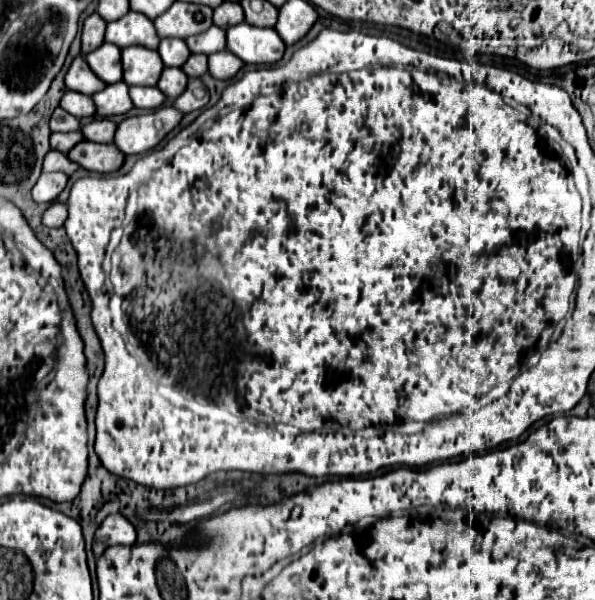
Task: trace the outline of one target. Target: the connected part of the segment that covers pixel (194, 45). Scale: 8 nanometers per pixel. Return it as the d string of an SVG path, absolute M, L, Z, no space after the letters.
M214 25L214 27L210 27L208 31L204 31L200 35L188 37L186 43L188 43L192 53L212 55L212 53L218 53L218 51L226 49L226 31Z

